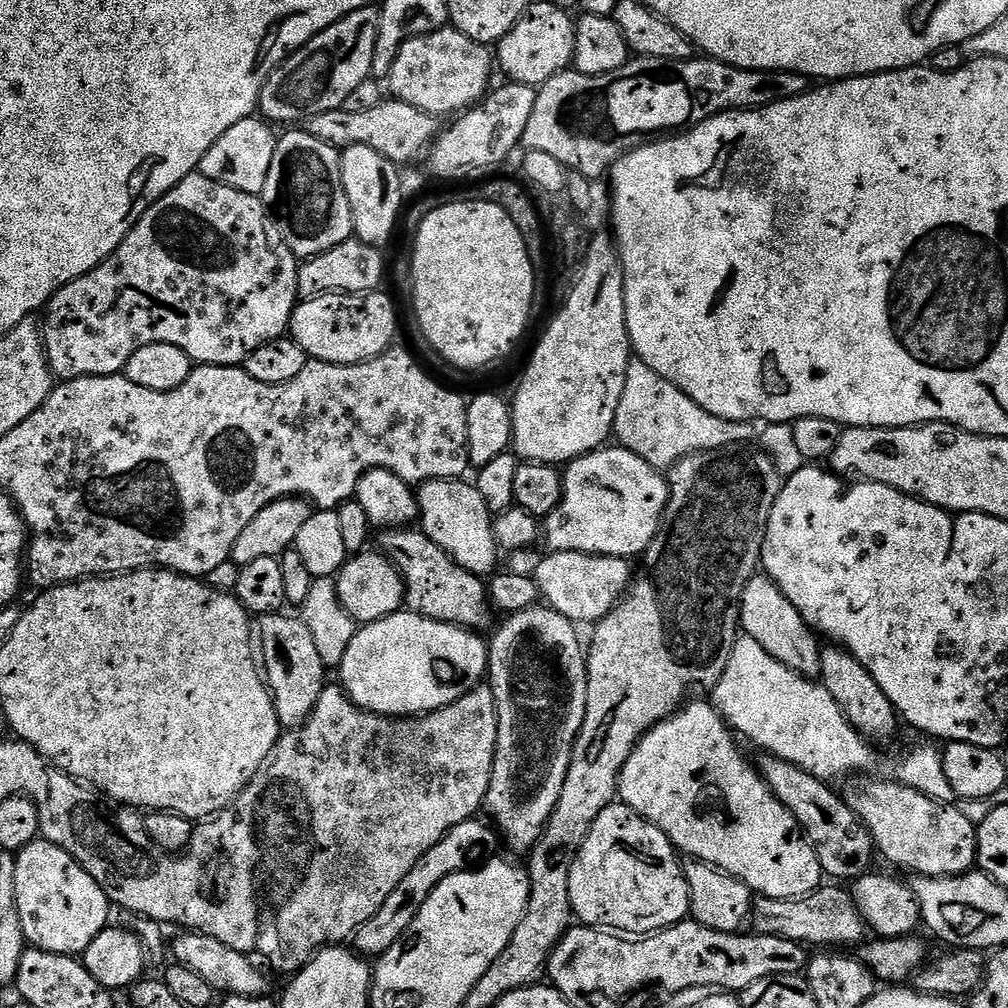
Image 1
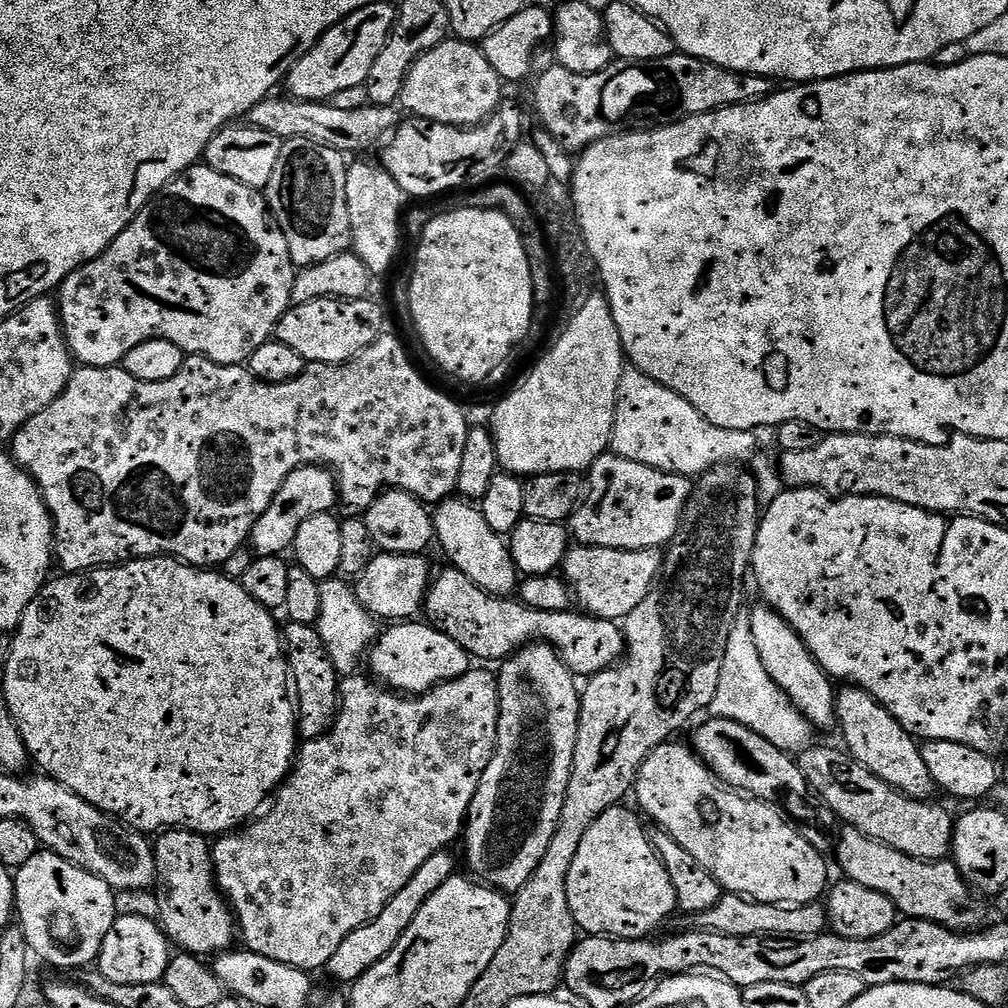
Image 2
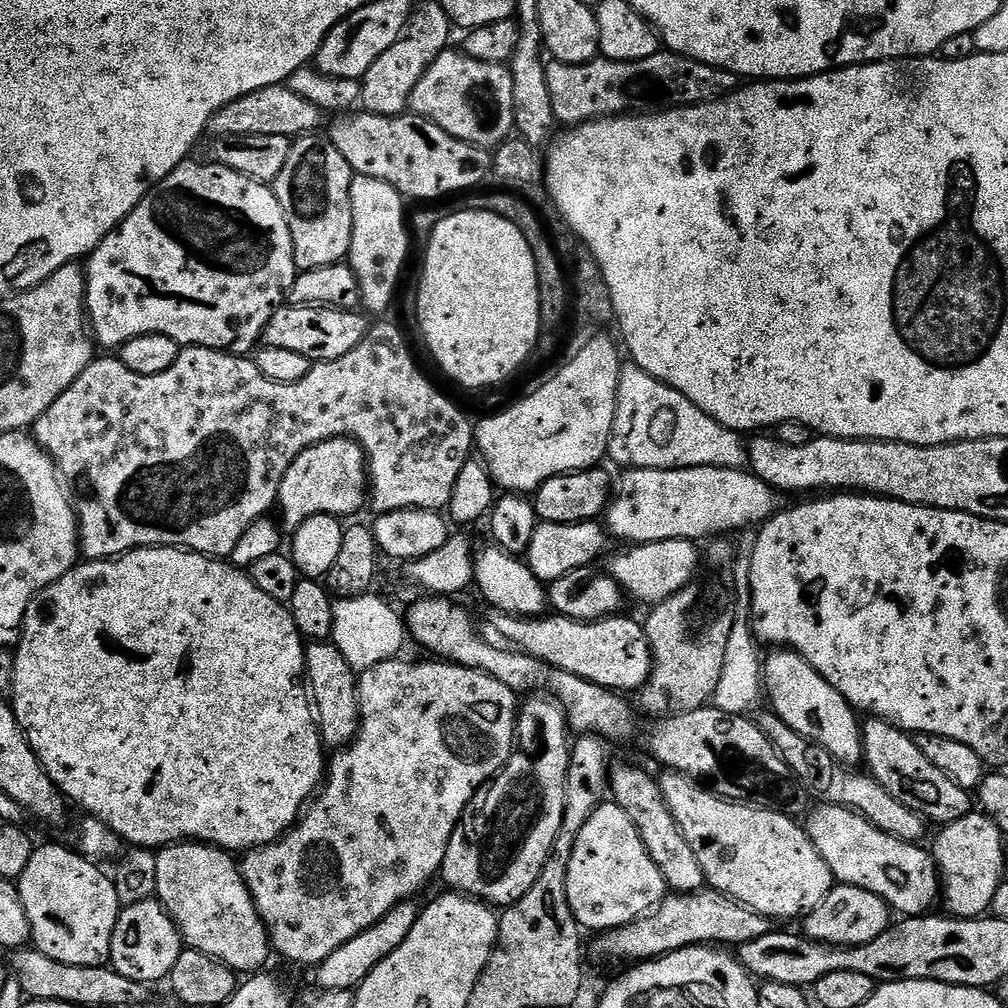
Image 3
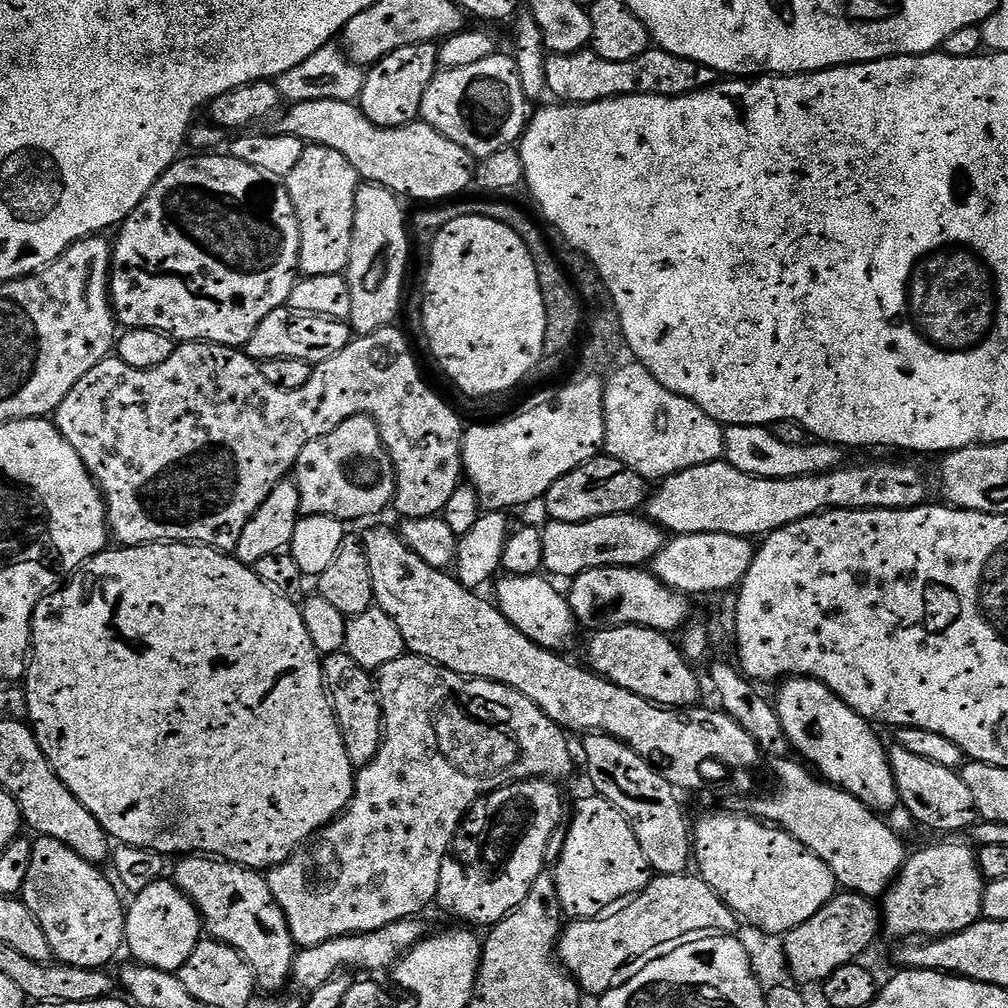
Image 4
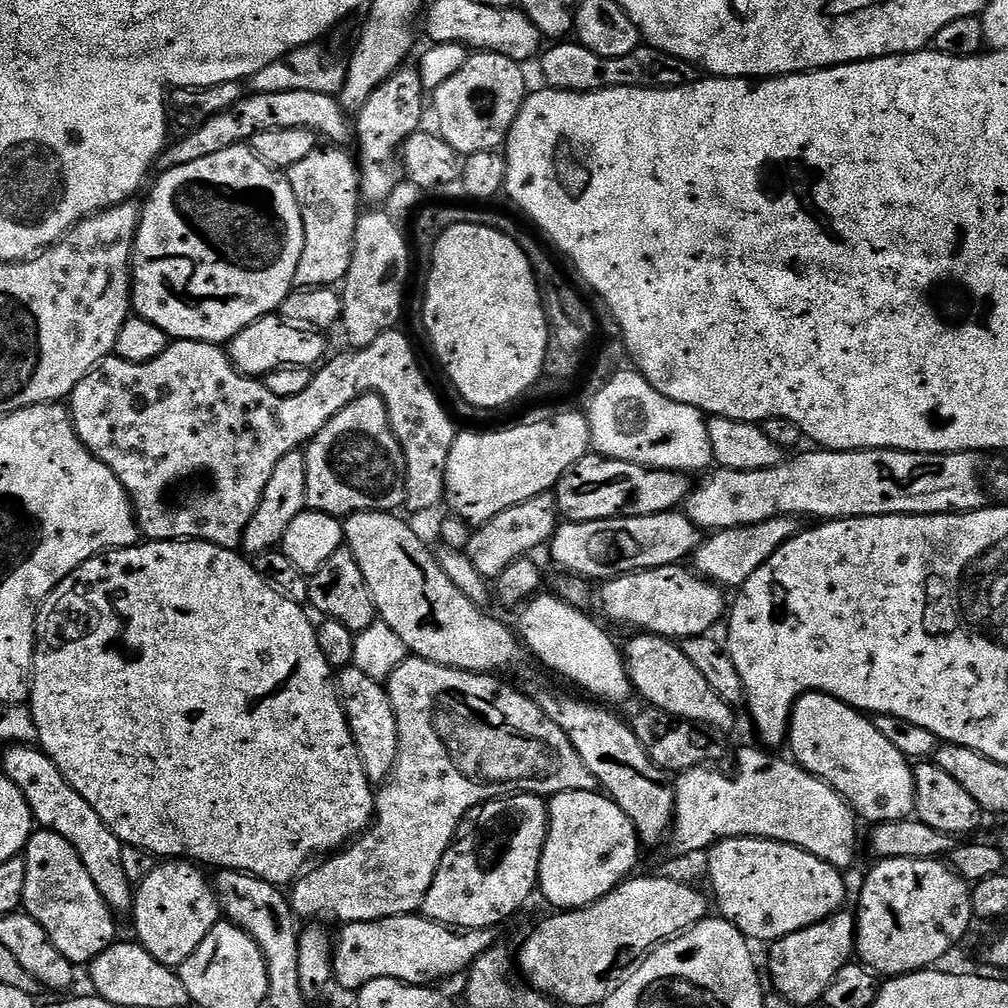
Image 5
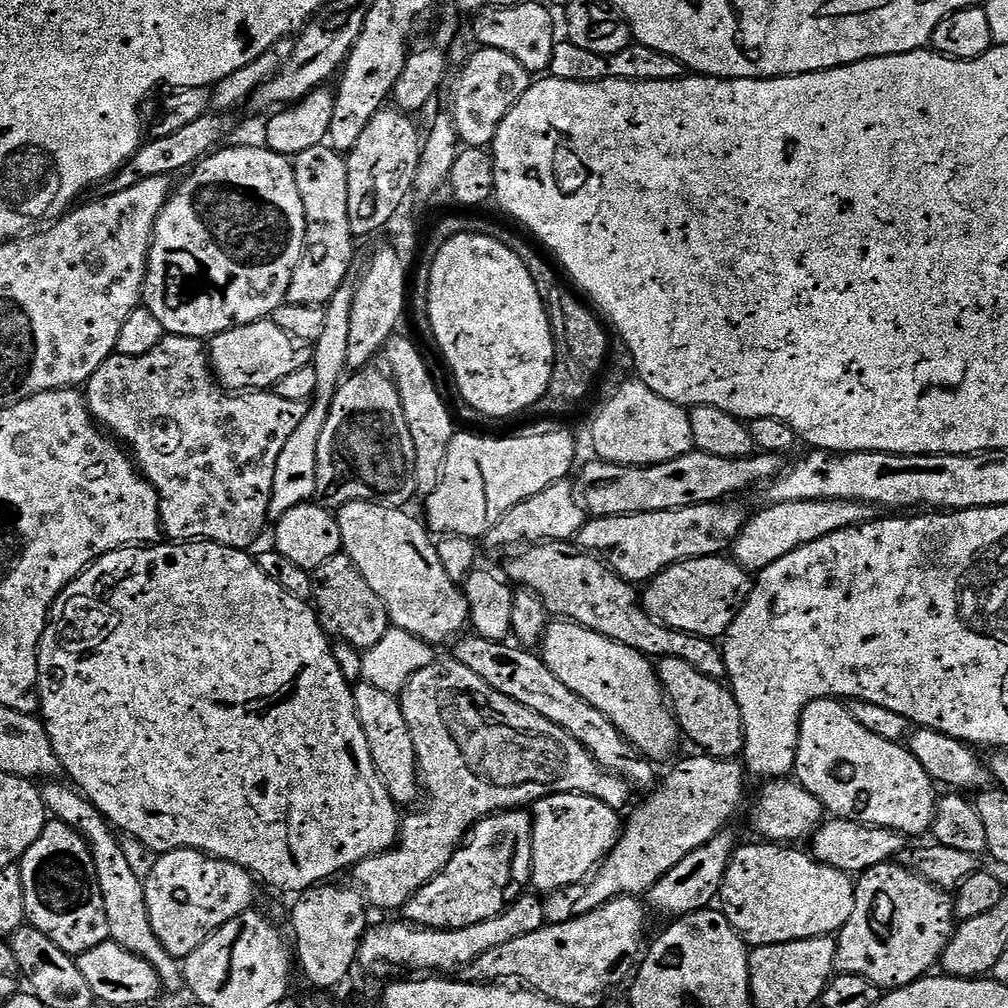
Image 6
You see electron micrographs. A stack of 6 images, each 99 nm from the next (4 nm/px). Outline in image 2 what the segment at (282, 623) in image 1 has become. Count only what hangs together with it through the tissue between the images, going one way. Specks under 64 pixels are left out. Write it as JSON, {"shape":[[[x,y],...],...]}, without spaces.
{"shape":[[[289,623],[287,627],[283,629],[282,635],[286,645],[290,680],[298,701],[298,732],[304,740],[317,740],[331,730],[336,720],[342,676],[328,659],[327,648],[316,626]]]}

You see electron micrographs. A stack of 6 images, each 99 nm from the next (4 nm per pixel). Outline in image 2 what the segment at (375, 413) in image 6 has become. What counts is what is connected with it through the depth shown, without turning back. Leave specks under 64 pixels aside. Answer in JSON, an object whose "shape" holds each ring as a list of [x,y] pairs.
{"shape":[[[315,464],[294,470],[282,482],[278,494],[270,502],[266,514],[256,520],[252,527],[250,548],[256,556],[280,556],[291,549],[294,538],[298,534],[298,526],[306,522],[306,518],[314,518],[314,514],[332,512],[338,504],[338,481],[329,469]]]}

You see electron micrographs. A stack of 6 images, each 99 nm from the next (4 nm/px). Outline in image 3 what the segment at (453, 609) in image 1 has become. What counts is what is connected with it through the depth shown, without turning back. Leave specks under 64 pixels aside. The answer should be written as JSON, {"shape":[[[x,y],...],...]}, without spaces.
{"shape":[[[544,614],[539,618],[527,616],[493,615],[492,628],[501,636],[505,645],[515,651],[527,652],[529,656],[538,658],[551,668],[566,670],[566,674],[578,674],[586,682],[594,682],[603,688],[610,688],[617,694],[635,693],[643,688],[652,671],[652,652],[648,648],[648,639],[644,633],[644,625],[638,619],[631,620],[625,614],[606,616],[603,620],[571,620],[559,614]]]}

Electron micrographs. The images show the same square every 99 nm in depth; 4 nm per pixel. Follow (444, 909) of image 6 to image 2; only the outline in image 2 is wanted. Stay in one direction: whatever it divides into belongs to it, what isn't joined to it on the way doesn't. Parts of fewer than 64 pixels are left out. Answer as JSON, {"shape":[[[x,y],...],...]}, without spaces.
{"shape":[[[527,644],[525,648],[517,650],[515,659],[524,660],[524,668],[504,668],[498,672],[500,717],[496,752],[478,782],[478,790],[470,802],[462,833],[464,856],[468,859],[467,871],[477,881],[505,894],[515,894],[522,886],[526,886],[526,882],[530,882],[534,870],[538,870],[538,862],[542,862],[550,846],[550,838],[554,838],[554,830],[558,830],[566,802],[566,790],[570,786],[582,695],[577,677],[572,675],[551,644]]]}

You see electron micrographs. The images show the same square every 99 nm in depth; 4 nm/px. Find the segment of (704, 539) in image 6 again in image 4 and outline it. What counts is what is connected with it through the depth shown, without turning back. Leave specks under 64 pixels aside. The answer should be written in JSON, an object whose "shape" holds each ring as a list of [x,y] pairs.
{"shape":[[[640,514],[594,518],[577,524],[553,520],[545,525],[542,528],[543,571],[553,572],[548,573],[553,577],[571,578],[595,568],[640,568],[651,562],[666,543],[660,525]]]}

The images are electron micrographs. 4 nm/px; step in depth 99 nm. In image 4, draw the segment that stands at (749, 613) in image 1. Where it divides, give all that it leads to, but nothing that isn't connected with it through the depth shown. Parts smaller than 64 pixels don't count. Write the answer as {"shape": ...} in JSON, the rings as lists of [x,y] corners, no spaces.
{"shape":[[[811,676],[785,679],[779,688],[774,703],[789,745],[795,751],[797,748],[805,756],[803,759],[827,783],[849,792],[877,814],[885,814],[900,804],[888,752],[876,737],[877,729],[869,721],[862,719],[854,709],[846,706],[846,702],[842,702],[842,698]]]}

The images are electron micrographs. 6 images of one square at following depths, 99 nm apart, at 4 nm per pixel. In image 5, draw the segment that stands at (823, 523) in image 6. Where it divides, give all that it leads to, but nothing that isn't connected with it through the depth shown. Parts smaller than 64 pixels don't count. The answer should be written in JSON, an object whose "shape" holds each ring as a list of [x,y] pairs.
{"shape":[[[779,516],[750,526],[713,531],[709,535],[712,537],[709,540],[707,537],[694,553],[695,571],[721,589],[739,590],[746,578],[750,578],[750,574],[754,574],[754,570],[758,570],[758,566],[762,566],[762,562],[766,562],[766,558],[770,558],[774,550],[781,548],[791,536],[796,535],[796,524],[797,521],[791,516]]]}

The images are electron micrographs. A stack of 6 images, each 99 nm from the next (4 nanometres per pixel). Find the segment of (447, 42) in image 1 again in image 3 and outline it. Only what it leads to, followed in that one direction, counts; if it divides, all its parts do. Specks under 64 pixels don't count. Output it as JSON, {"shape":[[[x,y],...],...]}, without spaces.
{"shape":[[[449,50],[429,66],[426,74],[422,74],[422,82],[414,86],[414,94],[410,105],[411,111],[417,116],[424,116],[434,122],[446,134],[458,138],[467,144],[476,144],[479,148],[495,149],[496,145],[513,135],[514,122],[514,78],[511,71],[503,64],[478,62],[465,56],[463,51]]]}

